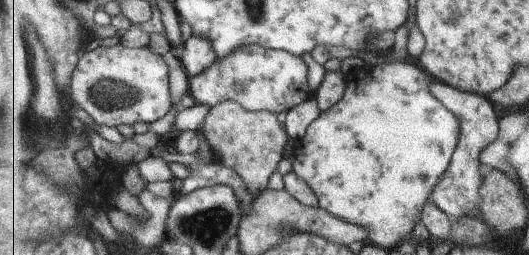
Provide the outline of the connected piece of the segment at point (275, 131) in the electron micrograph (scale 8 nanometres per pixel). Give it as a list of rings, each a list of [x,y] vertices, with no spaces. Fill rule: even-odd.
[[[223,101],[210,108],[201,129],[220,161],[228,167],[236,168],[241,176],[247,178],[246,186],[255,197],[267,190],[266,180],[275,174],[290,139],[284,125],[279,124],[277,114],[267,111],[251,112],[241,106],[241,103]]]

